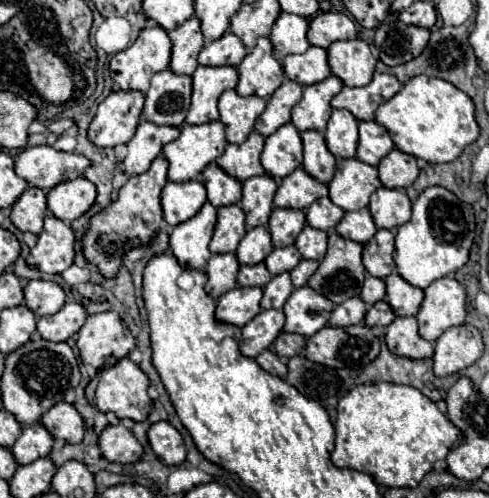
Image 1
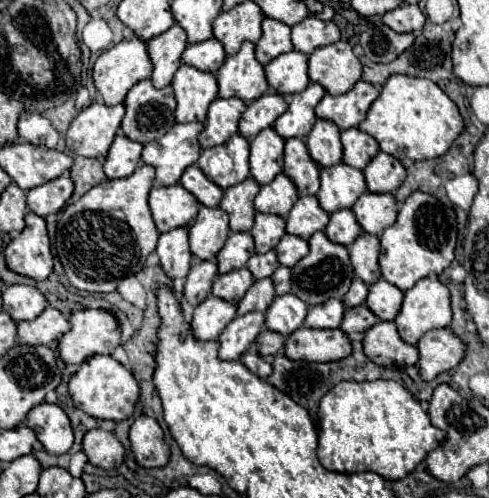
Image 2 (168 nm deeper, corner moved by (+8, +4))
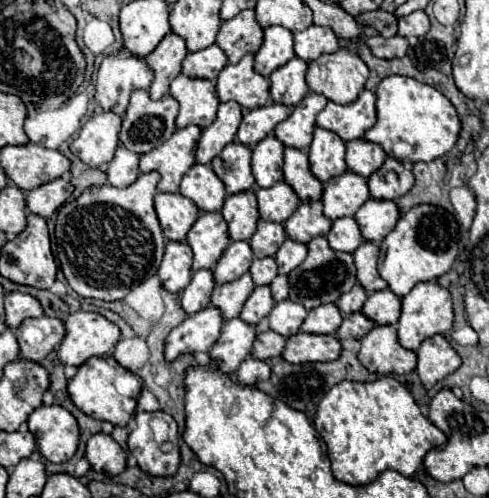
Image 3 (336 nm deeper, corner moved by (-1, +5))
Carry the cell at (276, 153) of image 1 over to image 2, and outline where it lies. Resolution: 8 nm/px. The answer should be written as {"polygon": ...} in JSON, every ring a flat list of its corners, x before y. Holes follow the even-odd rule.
{"polygon":[[265,128,251,142,251,176,259,184,269,184,281,172,281,156,285,156,285,140,275,128]]}

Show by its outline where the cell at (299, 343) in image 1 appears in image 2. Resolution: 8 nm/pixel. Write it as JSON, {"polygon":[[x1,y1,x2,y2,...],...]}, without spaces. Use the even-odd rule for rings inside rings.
{"polygon":[[263,330,259,336,257,336,257,342,255,342,255,350,265,356,265,358,271,358,279,352,283,352,285,348,285,336,281,336,279,332,273,332,273,330]]}

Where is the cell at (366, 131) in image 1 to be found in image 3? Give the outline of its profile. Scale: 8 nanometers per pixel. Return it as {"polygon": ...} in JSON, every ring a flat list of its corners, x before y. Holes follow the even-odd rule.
{"polygon":[[364,139,346,143,346,167,356,175,370,177,376,169,382,167,384,159,386,159,386,153,376,143,370,143]]}

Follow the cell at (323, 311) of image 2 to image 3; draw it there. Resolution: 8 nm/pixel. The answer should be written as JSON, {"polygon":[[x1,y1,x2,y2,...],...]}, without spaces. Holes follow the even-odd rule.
{"polygon":[[328,303,308,311,308,317,304,319,300,331,314,333,314,335,332,335,336,333,340,323,342,323,340,309,334,303]]}

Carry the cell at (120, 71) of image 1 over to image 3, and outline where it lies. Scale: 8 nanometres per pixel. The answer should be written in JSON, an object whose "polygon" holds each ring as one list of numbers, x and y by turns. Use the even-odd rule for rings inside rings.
{"polygon":[[128,51,108,55,98,69,94,99,104,111,114,111,122,117,130,93,134,89,148,89,152,79,154,73,144,59,138,59]]}

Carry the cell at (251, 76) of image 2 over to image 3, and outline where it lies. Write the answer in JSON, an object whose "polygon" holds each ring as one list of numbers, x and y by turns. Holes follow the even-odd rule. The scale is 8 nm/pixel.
{"polygon":[[244,55,240,63,226,65,216,79,216,95,220,103,236,101,244,111,268,103,268,79,254,71,254,55]]}

